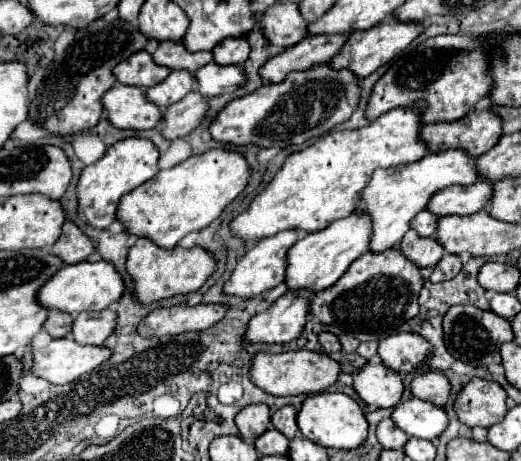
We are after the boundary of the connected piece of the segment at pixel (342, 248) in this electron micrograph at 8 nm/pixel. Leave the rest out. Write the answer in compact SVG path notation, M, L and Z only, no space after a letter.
M353 213L345 219L331 221L325 229L307 233L289 249L289 271L285 283L289 289L313 289L321 291L331 287L347 269L349 265L369 251L369 243L373 237L373 219L365 213Z

